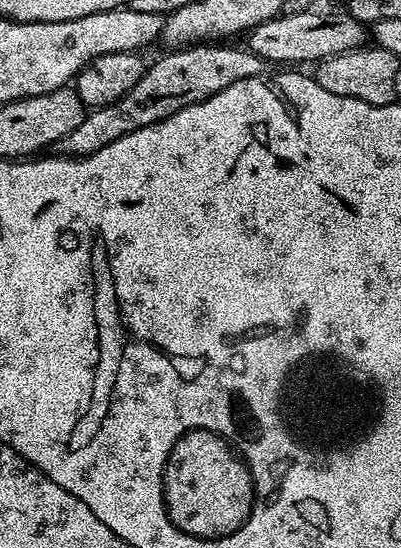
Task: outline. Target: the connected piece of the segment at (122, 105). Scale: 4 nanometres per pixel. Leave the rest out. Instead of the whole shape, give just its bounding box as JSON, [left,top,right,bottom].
[57,44,264,158]

